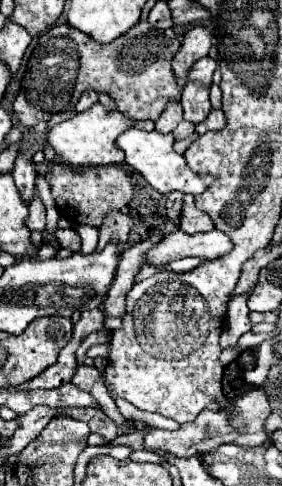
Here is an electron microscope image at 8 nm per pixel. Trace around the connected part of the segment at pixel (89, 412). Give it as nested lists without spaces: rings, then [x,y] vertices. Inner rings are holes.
[[[57,408],[55,416],[61,416],[61,414],[89,424],[89,430],[103,436],[107,442],[111,442],[119,436],[117,424],[99,408]]]

